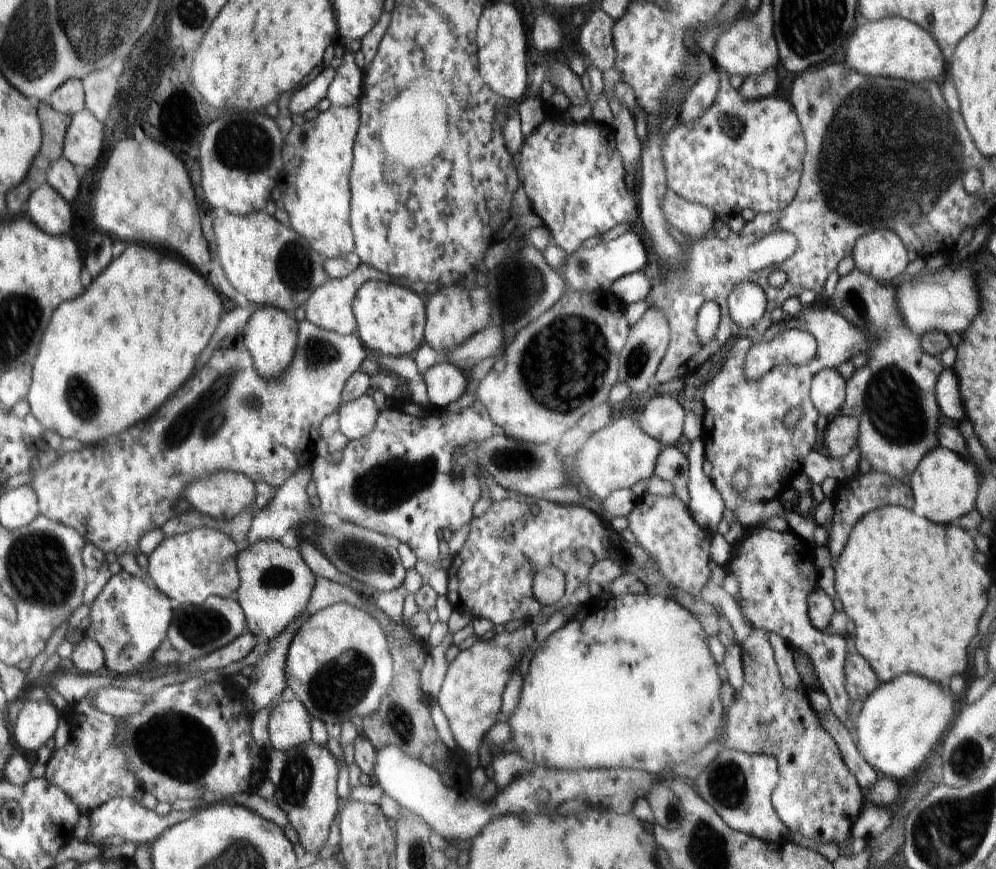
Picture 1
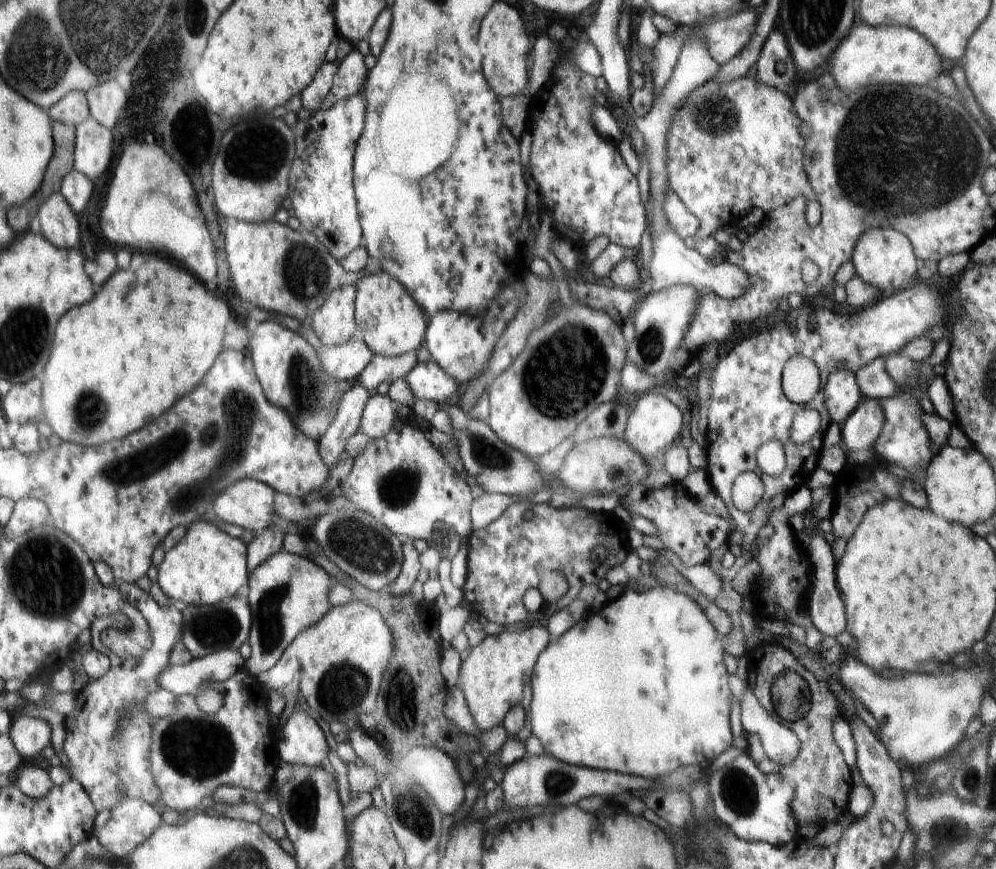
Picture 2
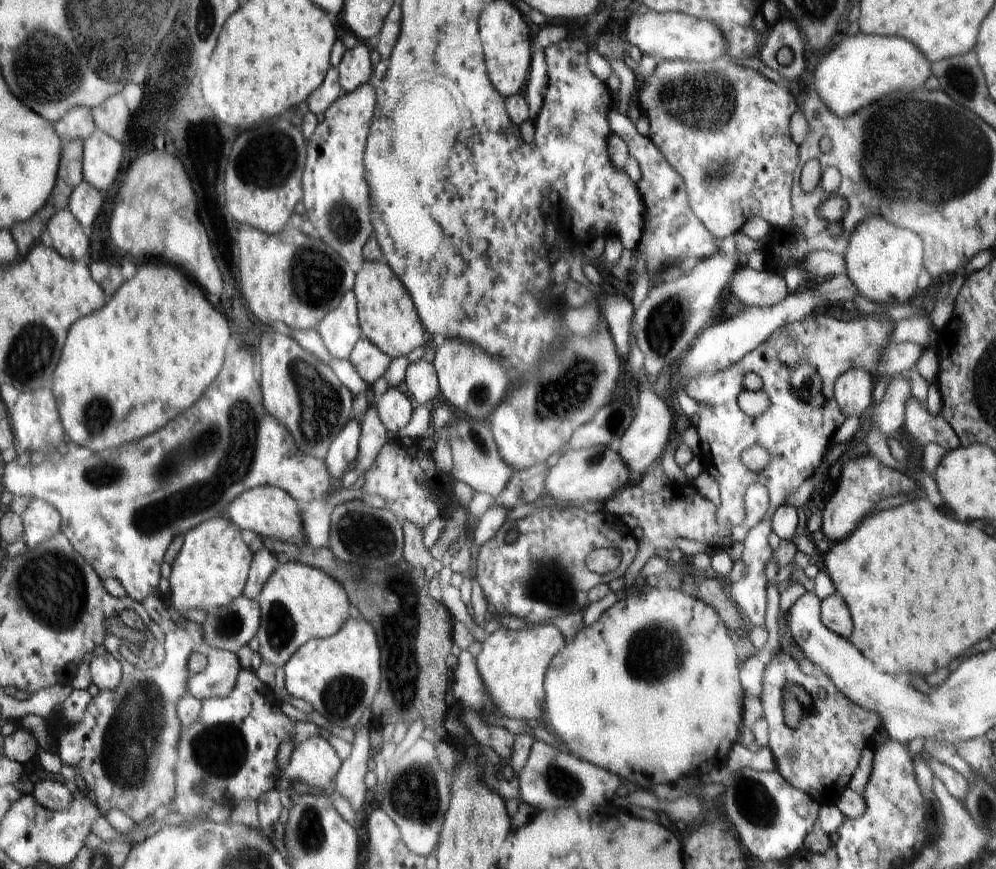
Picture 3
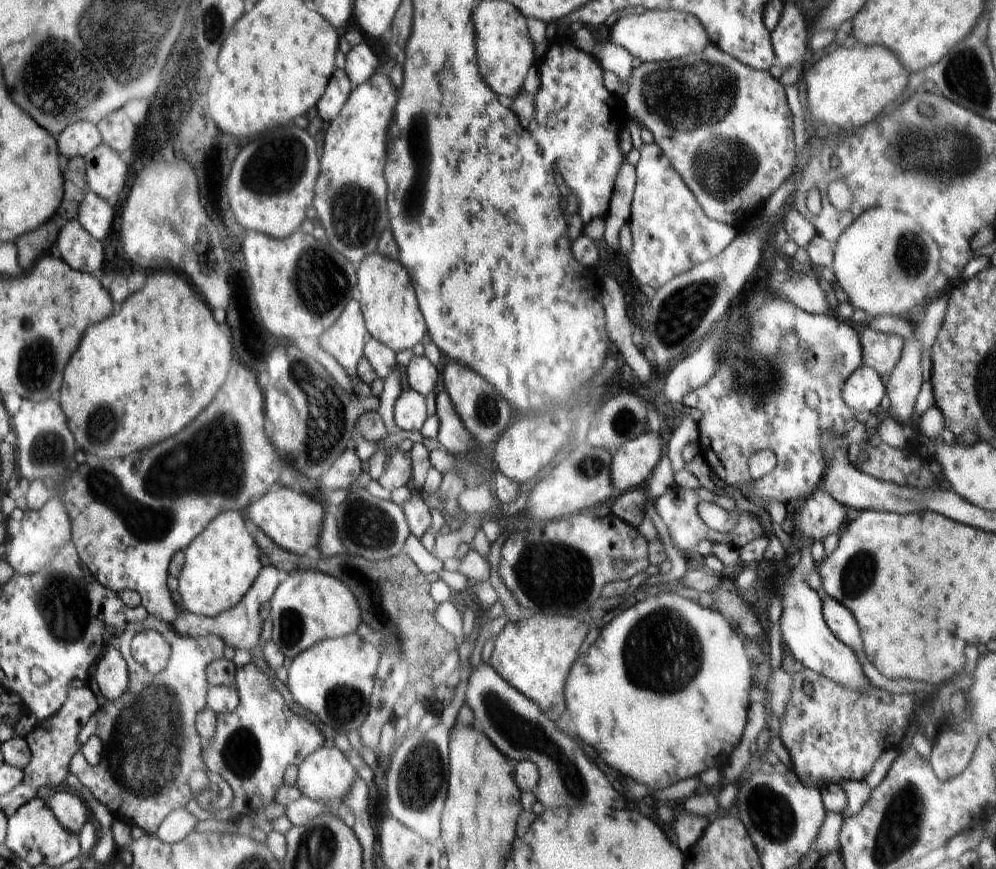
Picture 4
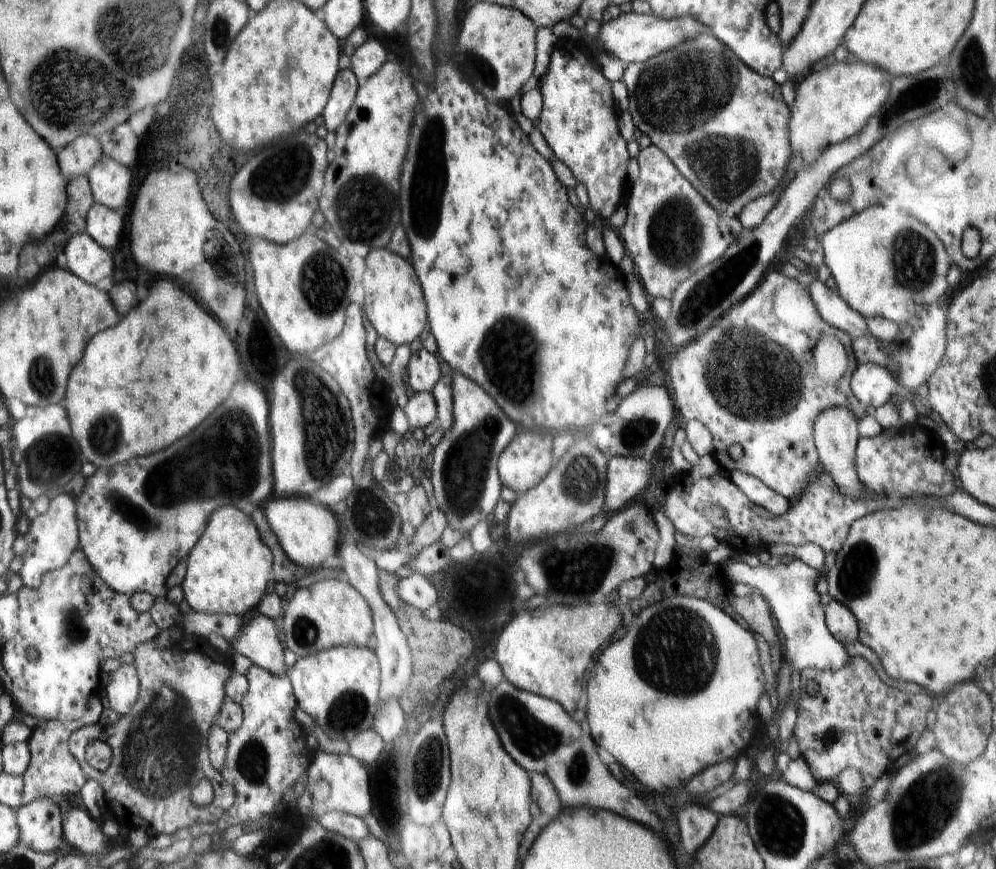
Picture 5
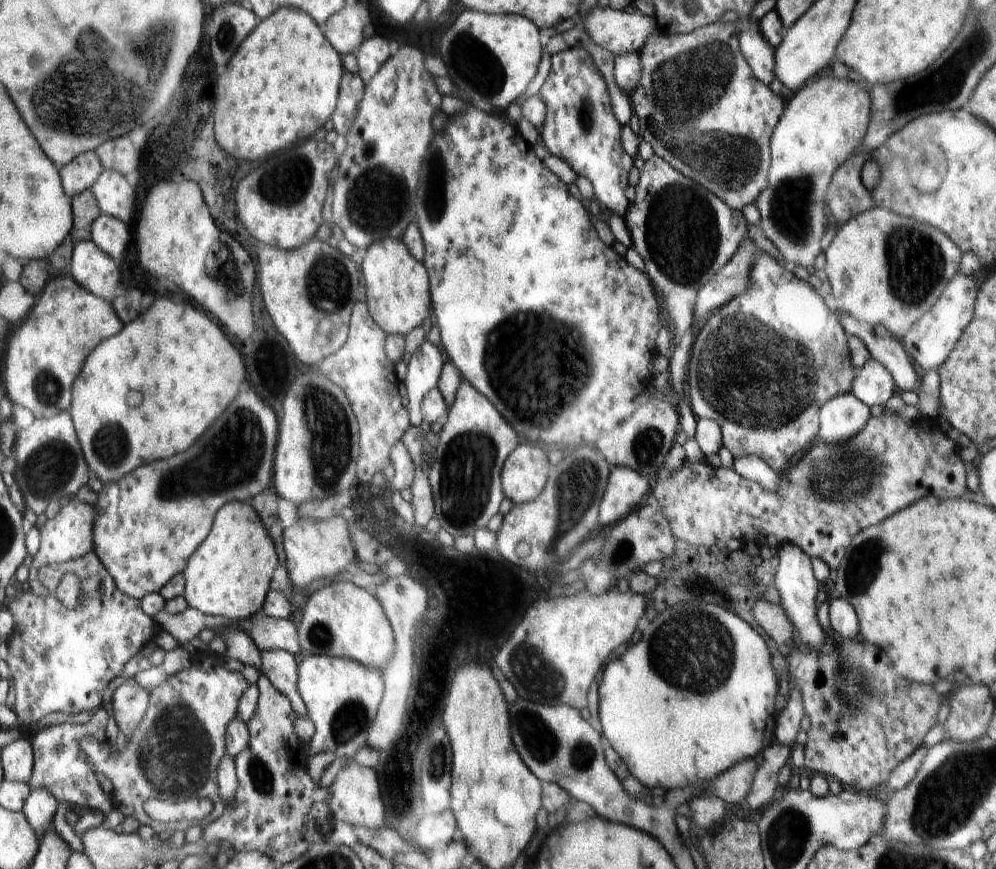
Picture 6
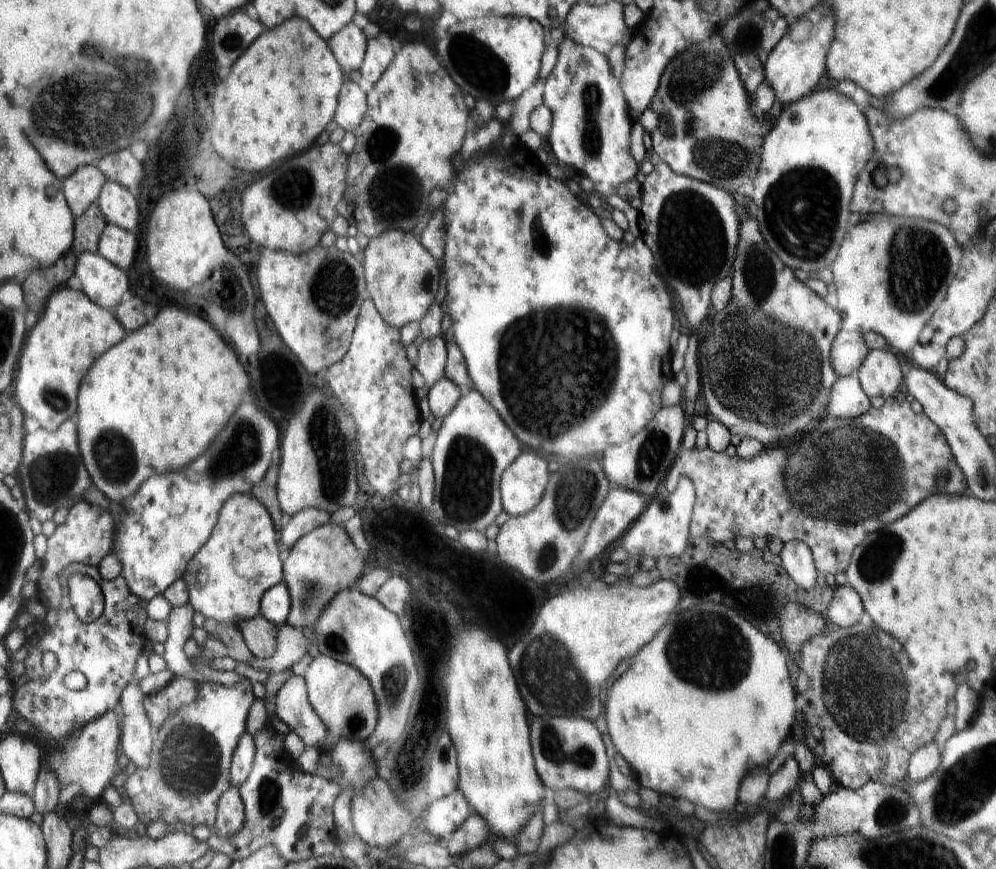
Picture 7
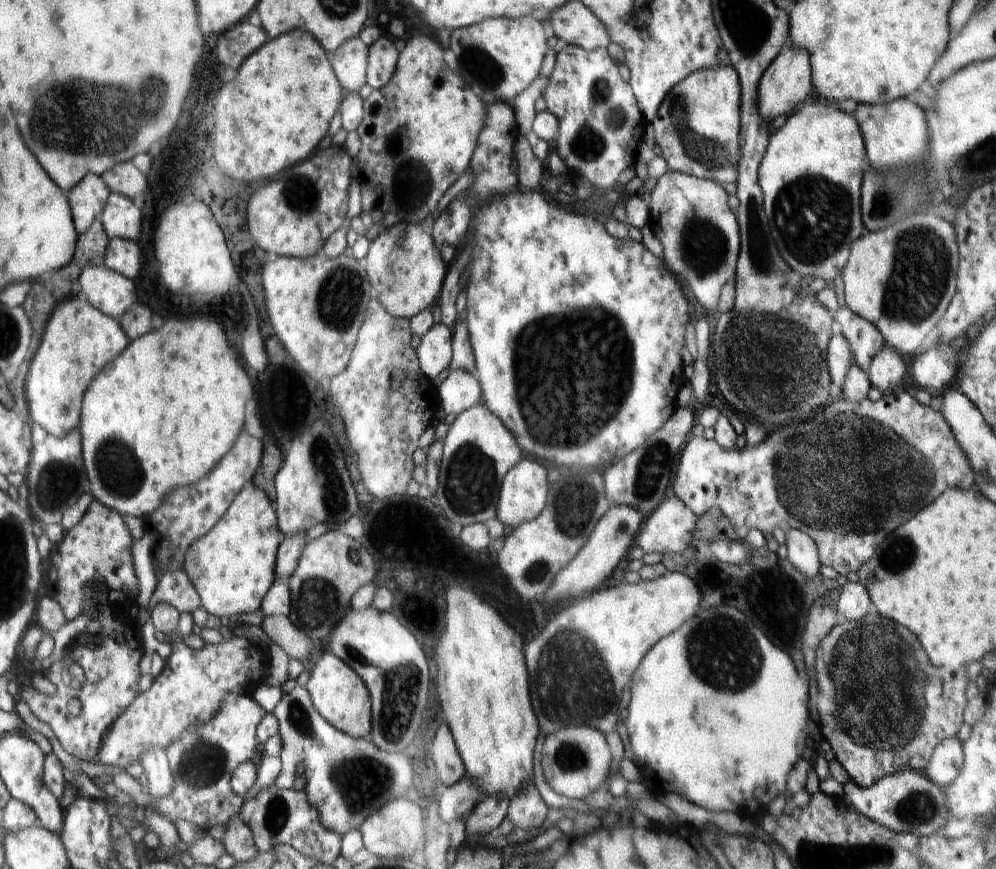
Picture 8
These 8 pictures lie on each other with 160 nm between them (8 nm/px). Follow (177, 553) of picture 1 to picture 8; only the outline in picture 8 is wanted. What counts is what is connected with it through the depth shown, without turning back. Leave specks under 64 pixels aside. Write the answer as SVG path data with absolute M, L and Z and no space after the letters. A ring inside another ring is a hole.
M252 482L243 488L226 514L204 540L196 540L192 552L188 552L188 564L183 566L200 596L201 607L224 622L232 614L253 615L261 610L262 598L272 586L272 566L282 542L282 534L276 530L276 512L264 490Z

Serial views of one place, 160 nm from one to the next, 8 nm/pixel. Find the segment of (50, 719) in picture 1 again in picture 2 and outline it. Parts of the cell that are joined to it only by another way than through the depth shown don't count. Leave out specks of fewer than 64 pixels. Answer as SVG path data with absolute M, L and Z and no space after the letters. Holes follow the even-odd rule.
M14 714L9 732L12 744L23 760L36 758L50 744L50 730L44 720Z

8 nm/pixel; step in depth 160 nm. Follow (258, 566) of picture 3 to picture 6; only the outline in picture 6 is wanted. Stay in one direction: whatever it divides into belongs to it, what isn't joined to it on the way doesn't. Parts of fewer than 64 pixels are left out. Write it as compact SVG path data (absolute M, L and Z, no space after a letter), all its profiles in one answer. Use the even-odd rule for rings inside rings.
M260 650L260 656L262 656L262 670L274 688L279 689L284 696L288 696L297 718L306 716L306 706L296 690L298 658L286 650L270 650L270 652Z

